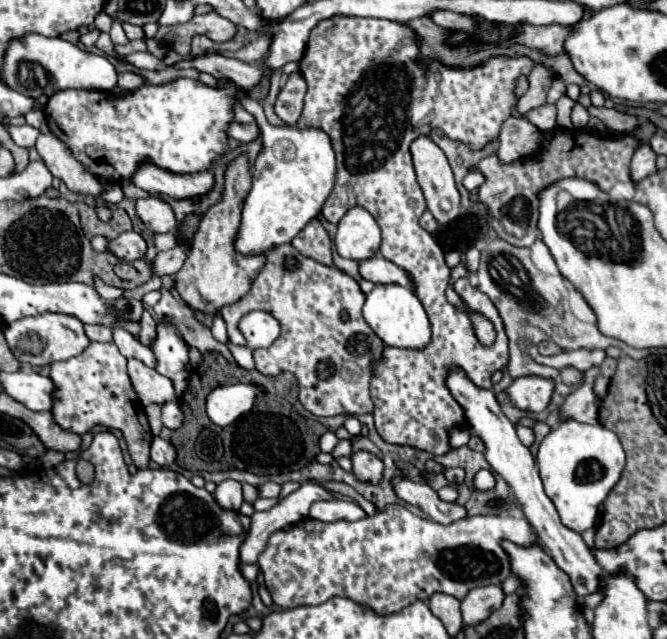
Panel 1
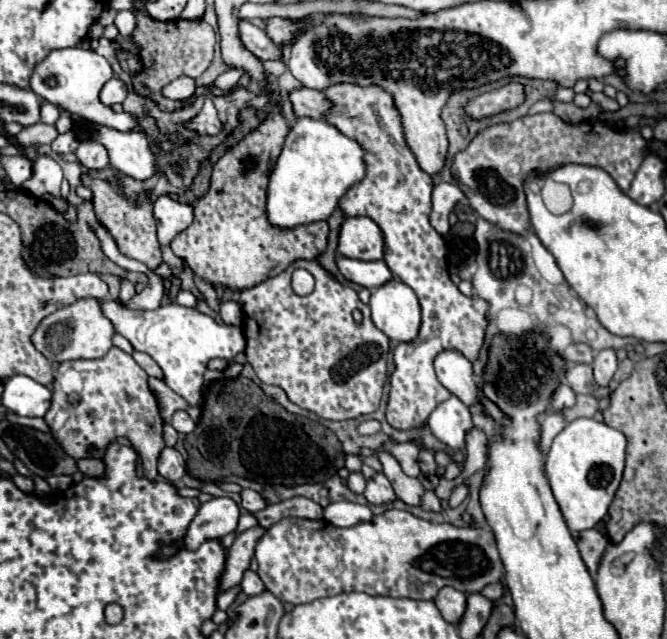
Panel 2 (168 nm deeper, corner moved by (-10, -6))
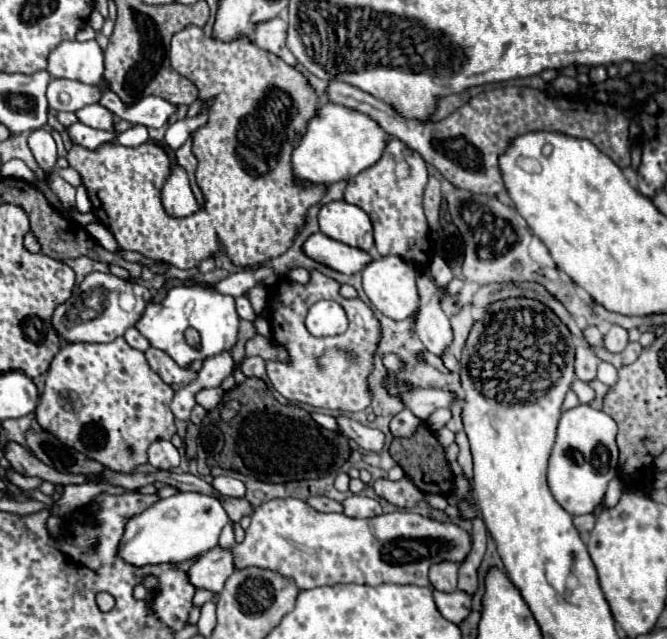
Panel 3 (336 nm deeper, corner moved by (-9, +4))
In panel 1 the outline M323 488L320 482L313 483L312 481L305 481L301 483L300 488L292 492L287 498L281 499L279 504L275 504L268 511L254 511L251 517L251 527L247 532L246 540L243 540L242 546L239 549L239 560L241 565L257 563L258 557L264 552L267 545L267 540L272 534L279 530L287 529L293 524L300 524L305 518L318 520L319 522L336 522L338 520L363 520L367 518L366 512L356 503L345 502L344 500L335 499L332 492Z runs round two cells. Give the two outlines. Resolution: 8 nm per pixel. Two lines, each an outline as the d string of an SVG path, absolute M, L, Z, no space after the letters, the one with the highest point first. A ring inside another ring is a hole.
M305 481L301 483L298 490L292 492L287 498L281 499L281 502L275 504L270 510L254 511L251 517L251 527L247 532L246 540L243 540L243 544L239 549L239 560L241 560L241 565L257 563L258 557L264 552L267 540L270 539L270 536L279 530L290 528L295 523L300 524L302 520L308 518L313 502L334 500L335 497L332 495L332 492L328 491L328 489L320 485L320 482L313 483L312 481Z
M334 499L313 502L309 518L319 522L332 523L338 520L363 520L363 518L367 518L367 515L356 503Z

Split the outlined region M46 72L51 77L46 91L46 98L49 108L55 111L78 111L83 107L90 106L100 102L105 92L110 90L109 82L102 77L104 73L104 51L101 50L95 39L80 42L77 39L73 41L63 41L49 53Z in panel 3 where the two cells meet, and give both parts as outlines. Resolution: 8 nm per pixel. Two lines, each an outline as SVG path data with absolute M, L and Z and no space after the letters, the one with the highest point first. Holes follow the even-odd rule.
M95 39L60 42L49 53L46 72L51 79L97 84L104 73L104 51Z
M102 77L97 84L83 84L69 79L52 79L48 84L46 98L49 108L55 111L78 111L100 102L110 90L109 82Z

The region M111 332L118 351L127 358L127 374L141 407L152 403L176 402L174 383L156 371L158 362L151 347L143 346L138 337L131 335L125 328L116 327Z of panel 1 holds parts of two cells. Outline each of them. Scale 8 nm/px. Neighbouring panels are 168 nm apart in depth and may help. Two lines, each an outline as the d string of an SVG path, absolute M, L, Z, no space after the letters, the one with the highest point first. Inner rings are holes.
M116 327L111 329L111 332L113 334L114 344L116 344L122 356L139 359L146 366L156 369L158 362L155 360L151 347L143 346L138 337L131 335L125 328Z
M127 358L127 374L133 384L141 407L152 403L177 401L174 383L155 368L146 366L136 358Z

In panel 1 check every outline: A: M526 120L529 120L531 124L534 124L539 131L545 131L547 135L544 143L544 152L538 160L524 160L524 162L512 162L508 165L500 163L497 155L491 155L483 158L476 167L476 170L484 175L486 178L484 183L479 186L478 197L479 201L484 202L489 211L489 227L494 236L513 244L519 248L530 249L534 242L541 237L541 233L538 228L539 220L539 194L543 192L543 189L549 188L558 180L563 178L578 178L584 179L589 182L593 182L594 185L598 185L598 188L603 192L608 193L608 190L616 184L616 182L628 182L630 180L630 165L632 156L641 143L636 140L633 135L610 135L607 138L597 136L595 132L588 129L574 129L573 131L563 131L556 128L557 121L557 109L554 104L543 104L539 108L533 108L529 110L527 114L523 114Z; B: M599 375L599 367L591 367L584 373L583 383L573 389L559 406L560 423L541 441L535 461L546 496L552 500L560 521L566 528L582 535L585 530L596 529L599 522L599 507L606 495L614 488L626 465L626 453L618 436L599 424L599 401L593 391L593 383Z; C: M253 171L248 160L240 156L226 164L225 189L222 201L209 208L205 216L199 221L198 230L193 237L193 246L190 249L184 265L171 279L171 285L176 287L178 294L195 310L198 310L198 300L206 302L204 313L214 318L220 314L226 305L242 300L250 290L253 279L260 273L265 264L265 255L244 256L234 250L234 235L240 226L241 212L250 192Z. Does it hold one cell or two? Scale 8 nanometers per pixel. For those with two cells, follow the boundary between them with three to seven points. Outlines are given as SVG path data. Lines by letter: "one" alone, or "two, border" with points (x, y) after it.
A: one
B: two, border (561, 421), (573, 419), (587, 423), (598, 423)
C: one

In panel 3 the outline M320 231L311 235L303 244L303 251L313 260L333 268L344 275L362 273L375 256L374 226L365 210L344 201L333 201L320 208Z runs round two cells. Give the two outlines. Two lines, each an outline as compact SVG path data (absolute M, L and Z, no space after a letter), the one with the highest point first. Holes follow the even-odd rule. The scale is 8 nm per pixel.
M333 201L320 208L320 231L332 238L365 252L375 247L374 226L365 210L344 201Z
M321 231L311 235L304 242L303 251L313 260L344 275L362 273L365 266L375 259L373 252L347 246L329 238Z

